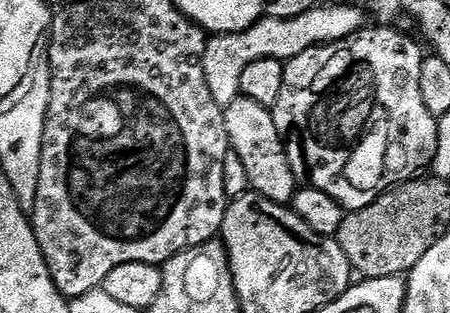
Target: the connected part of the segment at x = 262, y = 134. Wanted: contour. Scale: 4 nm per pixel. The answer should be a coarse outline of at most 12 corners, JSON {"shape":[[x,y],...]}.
{"shape":[[241,97],[224,110],[250,191],[293,204],[300,183],[273,110]]}

